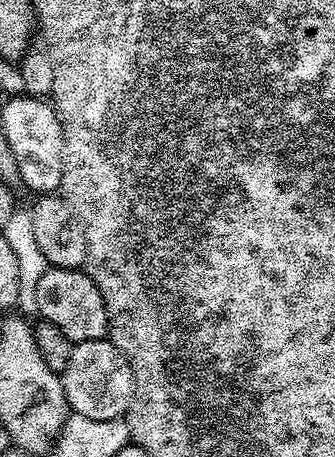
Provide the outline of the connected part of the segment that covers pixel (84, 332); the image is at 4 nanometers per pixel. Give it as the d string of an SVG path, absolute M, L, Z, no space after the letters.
M48 266L37 284L37 301L33 307L40 311L38 314L42 318L57 325L74 344L101 339L108 334L105 301L86 270Z

